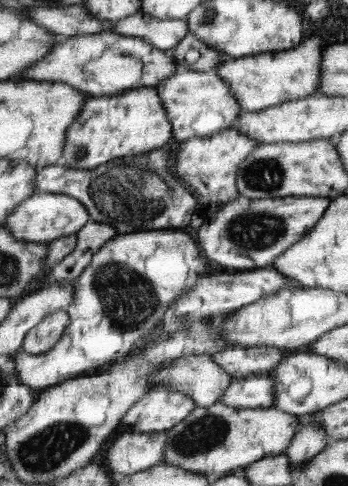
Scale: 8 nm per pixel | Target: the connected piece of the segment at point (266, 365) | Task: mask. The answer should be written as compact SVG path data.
M272 346L227 347L211 357L230 377L246 378L273 373L286 358L286 351Z

